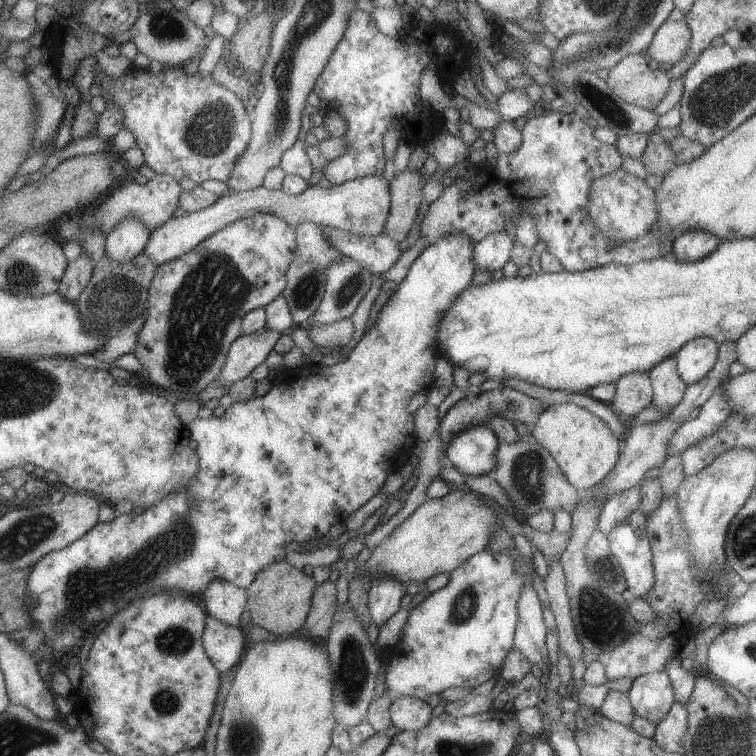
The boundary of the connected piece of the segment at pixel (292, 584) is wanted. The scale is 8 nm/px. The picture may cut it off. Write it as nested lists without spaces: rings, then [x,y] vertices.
[[[284,559],[262,569],[247,588],[247,610],[251,620],[276,636],[288,636],[300,630],[311,609],[311,598],[317,582]]]

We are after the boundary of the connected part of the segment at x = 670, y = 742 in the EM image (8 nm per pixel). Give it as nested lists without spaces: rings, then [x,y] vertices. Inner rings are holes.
[[[676,701],[670,712],[655,728],[653,739],[667,753],[683,752],[683,738],[689,725],[689,710],[686,701]]]

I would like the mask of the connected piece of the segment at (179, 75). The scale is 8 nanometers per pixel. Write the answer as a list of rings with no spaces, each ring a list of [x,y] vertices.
[[[100,65],[95,66],[95,83],[101,88],[102,93],[112,106],[119,107],[123,114],[123,128],[128,129],[135,136],[136,146],[142,150],[145,156],[146,164],[154,170],[158,175],[168,175],[175,178],[178,182],[182,178],[190,178],[200,185],[205,180],[220,180],[220,182],[227,182],[232,174],[235,162],[244,154],[248,148],[252,136],[251,118],[242,103],[242,99],[229,88],[223,87],[211,74],[201,74],[197,71],[194,74],[188,74],[184,71],[184,67],[169,67],[164,66],[158,74],[154,74],[149,69],[139,69],[131,67],[125,70],[120,76],[114,78],[105,74]]]

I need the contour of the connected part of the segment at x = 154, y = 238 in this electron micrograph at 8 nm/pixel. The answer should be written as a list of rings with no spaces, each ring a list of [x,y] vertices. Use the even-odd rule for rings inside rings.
[[[382,175],[354,179],[341,185],[333,185],[328,189],[312,185],[297,195],[286,194],[283,189],[270,190],[264,186],[251,191],[229,192],[221,195],[208,208],[185,213],[183,216],[172,217],[149,236],[143,252],[152,258],[156,264],[161,265],[180,258],[183,254],[191,251],[199,242],[238,219],[260,213],[272,213],[293,227],[308,221],[321,226],[336,227],[352,234],[376,236],[384,230],[390,207],[390,185]]]

